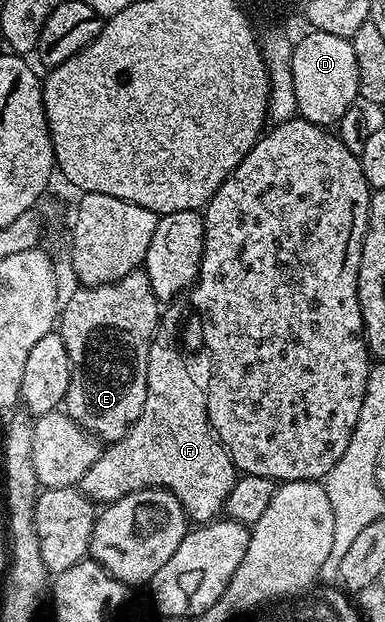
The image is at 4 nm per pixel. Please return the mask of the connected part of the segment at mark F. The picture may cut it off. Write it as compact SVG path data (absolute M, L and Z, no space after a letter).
M173 300L163 307L152 334L152 343L146 356L146 404L138 420L132 424L124 438L101 449L90 472L82 476L78 489L92 499L93 503L107 504L118 501L120 497L135 490L160 487L178 498L184 513L193 523L203 524L213 521L223 511L224 501L226 496L230 496L230 488L234 488L238 471L208 419L205 363L203 366L196 359L197 355L186 350L181 343L181 327L186 318L182 303L183 301Z

